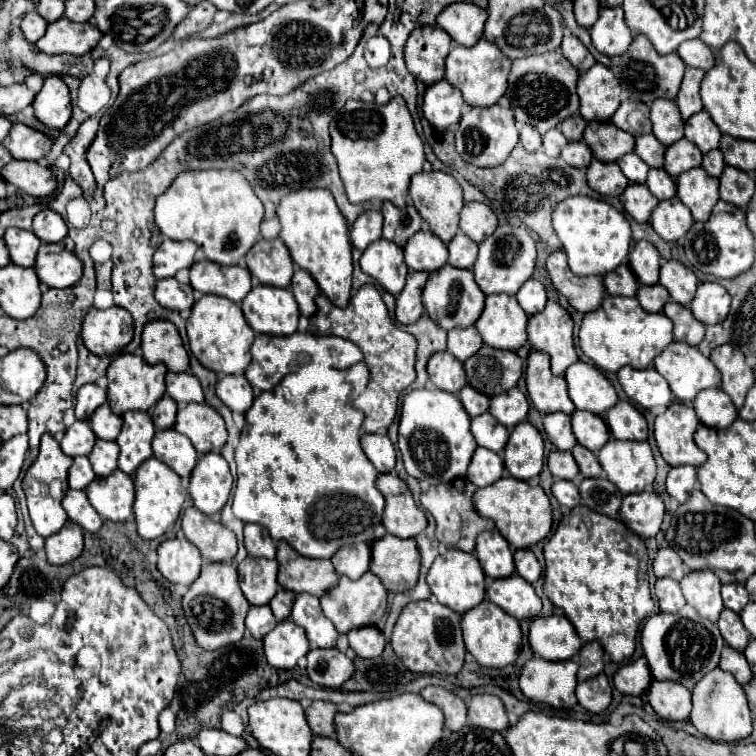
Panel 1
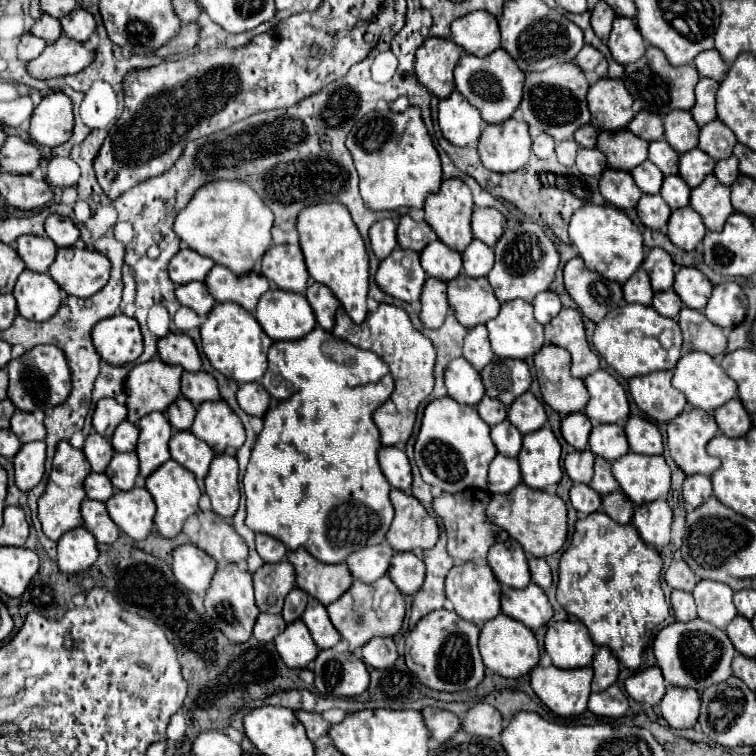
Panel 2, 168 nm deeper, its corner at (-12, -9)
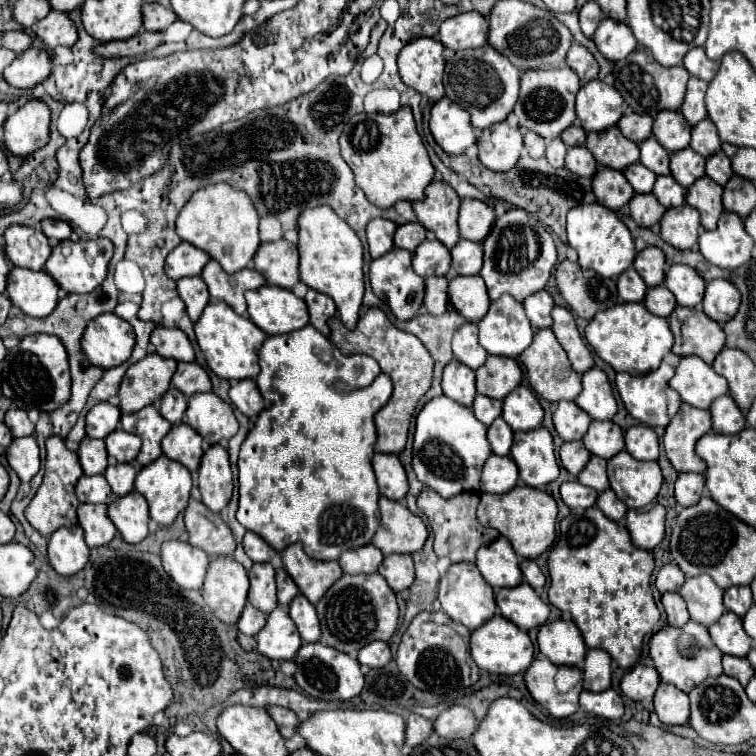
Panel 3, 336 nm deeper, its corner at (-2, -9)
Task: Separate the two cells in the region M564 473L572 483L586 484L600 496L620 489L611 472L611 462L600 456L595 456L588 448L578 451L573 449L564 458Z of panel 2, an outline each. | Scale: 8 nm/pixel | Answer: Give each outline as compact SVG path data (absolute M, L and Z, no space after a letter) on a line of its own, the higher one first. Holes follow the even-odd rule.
M588 448L583 451L573 449L564 458L562 469L572 483L588 485L592 480L594 459L595 455Z
M595 456L592 480L590 480L588 486L598 492L600 496L605 496L605 494L620 489L620 485L617 484L617 480L611 472L611 466L612 464L609 460Z

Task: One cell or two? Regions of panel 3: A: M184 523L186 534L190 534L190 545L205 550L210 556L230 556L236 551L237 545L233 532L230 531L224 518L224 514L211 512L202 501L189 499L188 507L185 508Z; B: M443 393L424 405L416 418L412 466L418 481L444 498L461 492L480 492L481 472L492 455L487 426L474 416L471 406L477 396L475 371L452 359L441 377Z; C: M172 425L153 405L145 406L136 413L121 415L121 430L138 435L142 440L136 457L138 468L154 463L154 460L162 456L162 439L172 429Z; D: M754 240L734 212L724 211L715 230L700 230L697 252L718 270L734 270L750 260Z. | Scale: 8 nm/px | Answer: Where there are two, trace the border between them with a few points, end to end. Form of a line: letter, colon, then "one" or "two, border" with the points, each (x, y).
A: one
B: two, border (442, 393), (456, 401), (470, 408)
C: one
D: one

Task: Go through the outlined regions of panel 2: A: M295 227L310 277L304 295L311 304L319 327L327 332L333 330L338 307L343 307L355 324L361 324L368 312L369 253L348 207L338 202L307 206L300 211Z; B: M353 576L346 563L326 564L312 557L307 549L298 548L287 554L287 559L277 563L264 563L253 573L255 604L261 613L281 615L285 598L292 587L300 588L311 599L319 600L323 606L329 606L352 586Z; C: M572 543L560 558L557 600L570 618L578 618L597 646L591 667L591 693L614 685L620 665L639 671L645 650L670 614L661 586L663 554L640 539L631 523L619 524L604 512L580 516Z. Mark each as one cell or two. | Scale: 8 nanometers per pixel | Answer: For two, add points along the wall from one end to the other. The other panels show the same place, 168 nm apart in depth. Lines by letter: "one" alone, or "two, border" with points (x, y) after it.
A: two, border (310, 280), (322, 283), (341, 306)
B: two, border (287, 559), (295, 573), (296, 586)
C: two, border (597, 647), (605, 645), (619, 662)

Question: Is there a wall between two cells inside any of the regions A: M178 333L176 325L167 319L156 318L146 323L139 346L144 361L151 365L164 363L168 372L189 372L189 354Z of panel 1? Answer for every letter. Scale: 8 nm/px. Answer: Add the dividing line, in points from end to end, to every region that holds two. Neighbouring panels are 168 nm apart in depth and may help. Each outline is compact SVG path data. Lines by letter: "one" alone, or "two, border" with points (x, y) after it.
A: one

